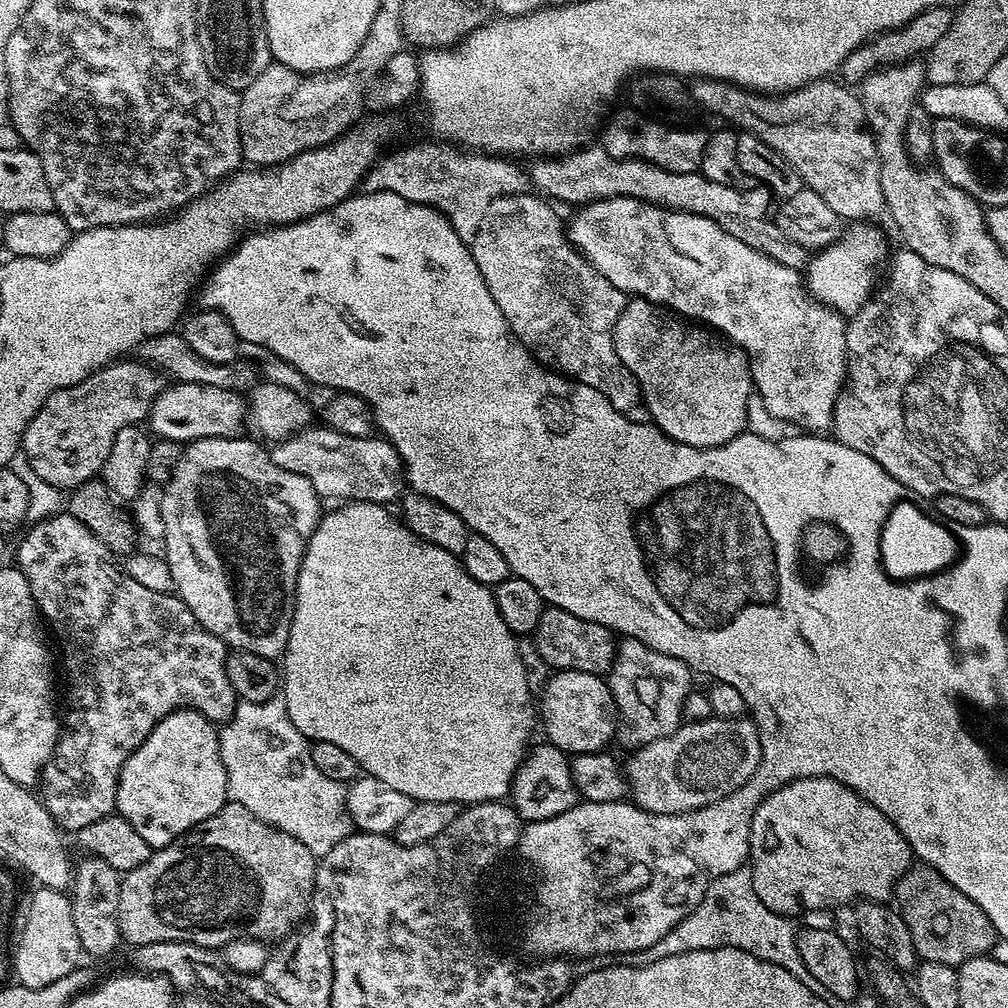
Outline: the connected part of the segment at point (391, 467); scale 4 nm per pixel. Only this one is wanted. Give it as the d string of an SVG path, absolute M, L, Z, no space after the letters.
M309 426L284 440L275 441L270 451L277 466L302 474L321 498L333 496L336 502L365 500L388 506L391 500L392 503L399 501L406 488L404 464L398 450L394 450L390 441L375 435L350 438L332 428Z

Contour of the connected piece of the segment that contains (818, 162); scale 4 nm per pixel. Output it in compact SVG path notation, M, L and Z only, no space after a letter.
M696 78L690 84L692 96L701 109L717 116L720 122L740 132L748 132L754 138L762 138L770 150L778 150L794 170L798 170L805 185L819 194L842 220L848 222L870 222L884 216L887 208L881 186L881 160L878 156L875 135L865 122L859 95L847 85L832 78L816 80L796 88L792 92L765 94L749 92L725 80Z

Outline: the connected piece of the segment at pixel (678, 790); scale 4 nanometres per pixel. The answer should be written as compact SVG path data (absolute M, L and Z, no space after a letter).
M711 718L712 720L696 720L693 724L689 722L681 723L680 729L674 734L670 734L666 738L658 738L658 742L650 742L646 746L635 749L631 753L632 756L626 760L626 788L630 793L631 803L637 804L640 808L645 808L647 812L657 812L658 814L678 814L679 812L689 812L690 810L698 810L710 806L714 802L718 802L722 798L726 798L726 794L730 794L735 788L740 788L750 778L750 774L754 774L754 770L758 770L758 762L760 761L760 732L756 729L756 723L751 718Z

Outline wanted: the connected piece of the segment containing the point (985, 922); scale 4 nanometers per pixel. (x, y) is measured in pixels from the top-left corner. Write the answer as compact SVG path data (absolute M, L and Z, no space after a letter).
M913 863L896 884L894 904L900 917L910 926L916 955L921 961L946 962L953 966L964 964L970 958L987 956L998 939L990 918L962 890L958 890L938 870L928 864Z

